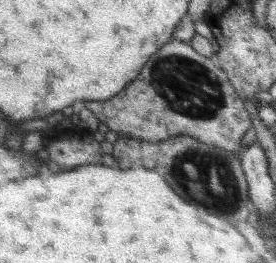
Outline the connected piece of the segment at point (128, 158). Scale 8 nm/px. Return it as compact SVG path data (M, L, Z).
M120 135L112 147L111 156L118 168L131 169L132 165L137 165L157 170L173 189L177 189L177 193L181 193L181 197L185 197L185 201L193 201L193 205L201 205L209 209L209 213L225 217L231 225L245 223L255 211L256 206L247 195L239 153L207 145L189 136L173 136L159 143L149 143L131 135Z

